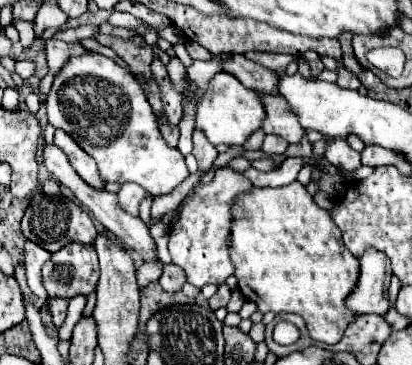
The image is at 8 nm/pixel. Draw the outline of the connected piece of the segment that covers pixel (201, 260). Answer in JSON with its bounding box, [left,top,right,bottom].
[169,166,251,288]

